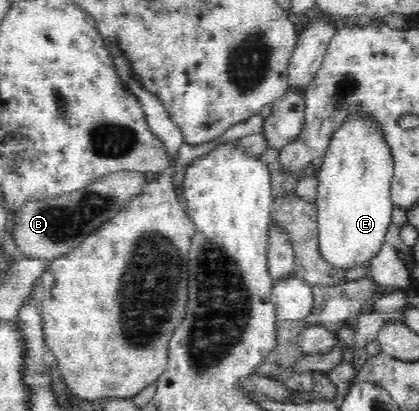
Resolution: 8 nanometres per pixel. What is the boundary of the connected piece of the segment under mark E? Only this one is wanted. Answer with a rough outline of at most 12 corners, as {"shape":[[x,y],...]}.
{"shape":[[350,111],[318,178],[320,253],[369,267],[385,245],[394,160]]}

